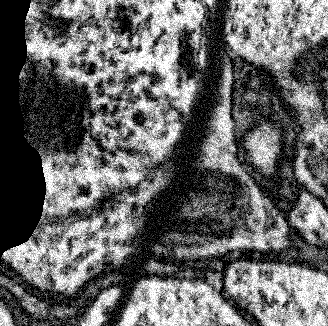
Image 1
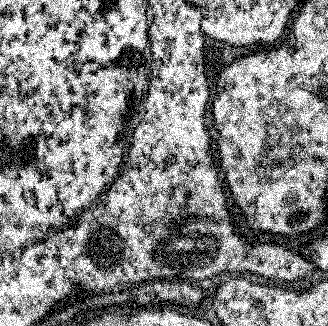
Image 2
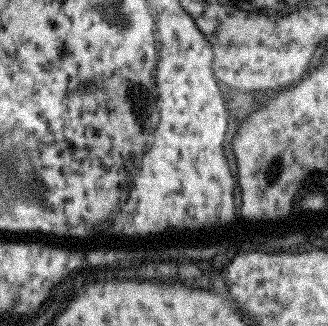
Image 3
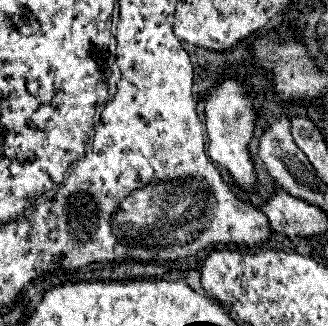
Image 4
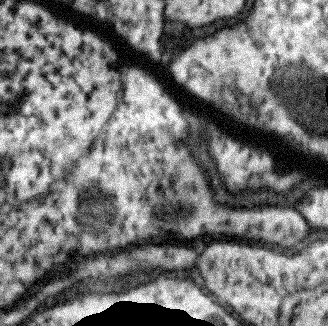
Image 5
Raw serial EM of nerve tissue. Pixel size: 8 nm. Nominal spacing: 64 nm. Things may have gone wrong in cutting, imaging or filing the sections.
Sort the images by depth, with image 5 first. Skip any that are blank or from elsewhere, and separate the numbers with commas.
5, 2, 3, 4, 1

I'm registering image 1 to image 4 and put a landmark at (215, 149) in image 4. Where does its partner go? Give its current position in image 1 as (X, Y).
(249, 157)

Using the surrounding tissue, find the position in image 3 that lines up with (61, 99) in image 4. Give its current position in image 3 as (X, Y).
(96, 142)

